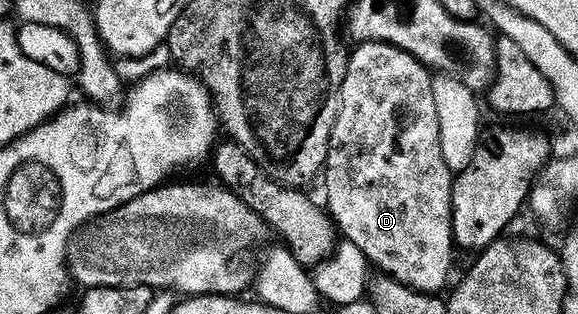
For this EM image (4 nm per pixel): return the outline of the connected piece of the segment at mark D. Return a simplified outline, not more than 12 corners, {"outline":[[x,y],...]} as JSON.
{"outline":[[346,58],[324,178],[379,274],[447,288],[452,171],[432,73]]}

